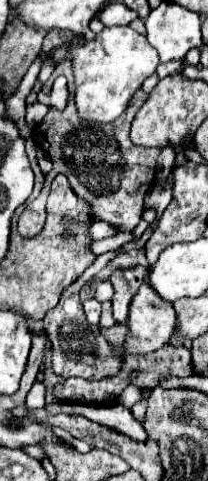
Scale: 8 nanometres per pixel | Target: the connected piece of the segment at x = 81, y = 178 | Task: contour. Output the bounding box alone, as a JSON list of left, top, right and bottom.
[17,89,160,238]

